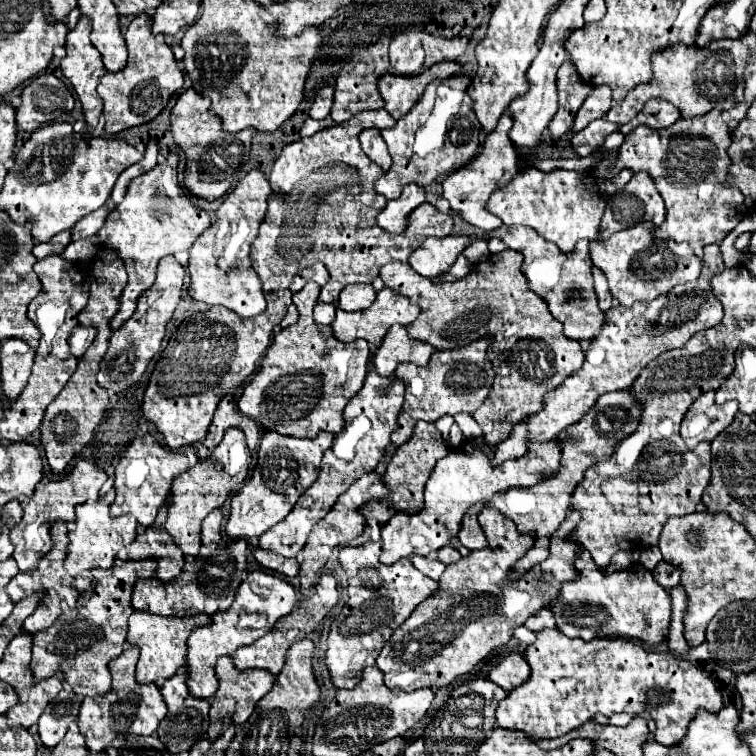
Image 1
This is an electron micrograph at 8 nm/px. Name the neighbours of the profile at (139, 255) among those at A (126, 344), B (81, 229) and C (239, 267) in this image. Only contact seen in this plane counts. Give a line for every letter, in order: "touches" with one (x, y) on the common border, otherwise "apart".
A: touches (144, 291)
B: touches (105, 219)
C: touches (202, 232)

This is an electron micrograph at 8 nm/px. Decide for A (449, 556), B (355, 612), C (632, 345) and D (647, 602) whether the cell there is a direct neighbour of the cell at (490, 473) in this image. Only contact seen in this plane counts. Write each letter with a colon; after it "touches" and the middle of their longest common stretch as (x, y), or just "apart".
A: touches (441, 549)
B: touches (393, 562)
C: touches (526, 447)
D: apart

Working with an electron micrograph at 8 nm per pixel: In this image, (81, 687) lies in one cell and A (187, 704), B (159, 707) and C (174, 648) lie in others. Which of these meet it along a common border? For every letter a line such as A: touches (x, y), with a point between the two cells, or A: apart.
A: apart
B: touches (110, 674)
C: touches (127, 627)

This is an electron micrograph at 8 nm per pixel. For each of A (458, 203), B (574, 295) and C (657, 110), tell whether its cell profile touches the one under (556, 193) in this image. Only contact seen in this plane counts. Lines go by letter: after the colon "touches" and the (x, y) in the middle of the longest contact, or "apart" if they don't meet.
A: touches (497, 190)
B: touches (546, 239)
C: apart

